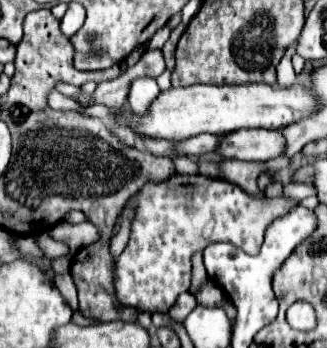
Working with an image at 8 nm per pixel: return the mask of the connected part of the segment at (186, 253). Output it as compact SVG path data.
M176 173L163 182L149 180L135 196L131 236L115 262L113 286L117 300L123 306L151 314L169 312L179 294L189 290L191 258L195 252L203 252L215 242L231 242L247 254L257 254L269 222L295 204L299 202L289 200L285 194L281 198L259 200L227 180L203 174L181 176Z

